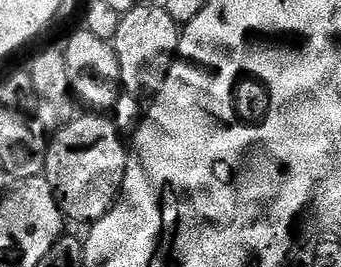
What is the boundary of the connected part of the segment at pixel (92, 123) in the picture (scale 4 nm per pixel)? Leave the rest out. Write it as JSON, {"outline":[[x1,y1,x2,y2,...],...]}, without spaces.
{"outline":[[79,113,71,122,50,136,43,175,55,194,59,208,68,220,90,225,109,211,119,190,127,168,128,144,115,127,115,120,103,113]]}

